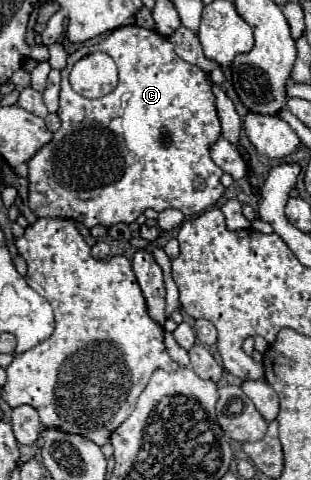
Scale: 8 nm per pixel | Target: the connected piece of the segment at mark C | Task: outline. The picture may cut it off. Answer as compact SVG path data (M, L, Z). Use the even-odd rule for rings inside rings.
M124 26L110 32L108 38L92 46L82 46L70 54L68 66L62 70L58 116L62 122L60 130L54 132L52 140L42 146L38 154L28 162L28 202L36 216L68 220L74 218L86 228L98 224L108 228L118 222L134 222L146 208L156 212L174 208L184 216L194 216L214 206L224 194L224 186L220 182L224 170L216 166L208 154L208 144L216 142L222 134L208 74L176 56L172 44L154 30ZM92 52L106 52L114 58L116 66L122 66L122 80L114 92L96 100L82 98L70 88L68 82L72 66ZM164 132L170 136L168 146L162 146L160 142Z

